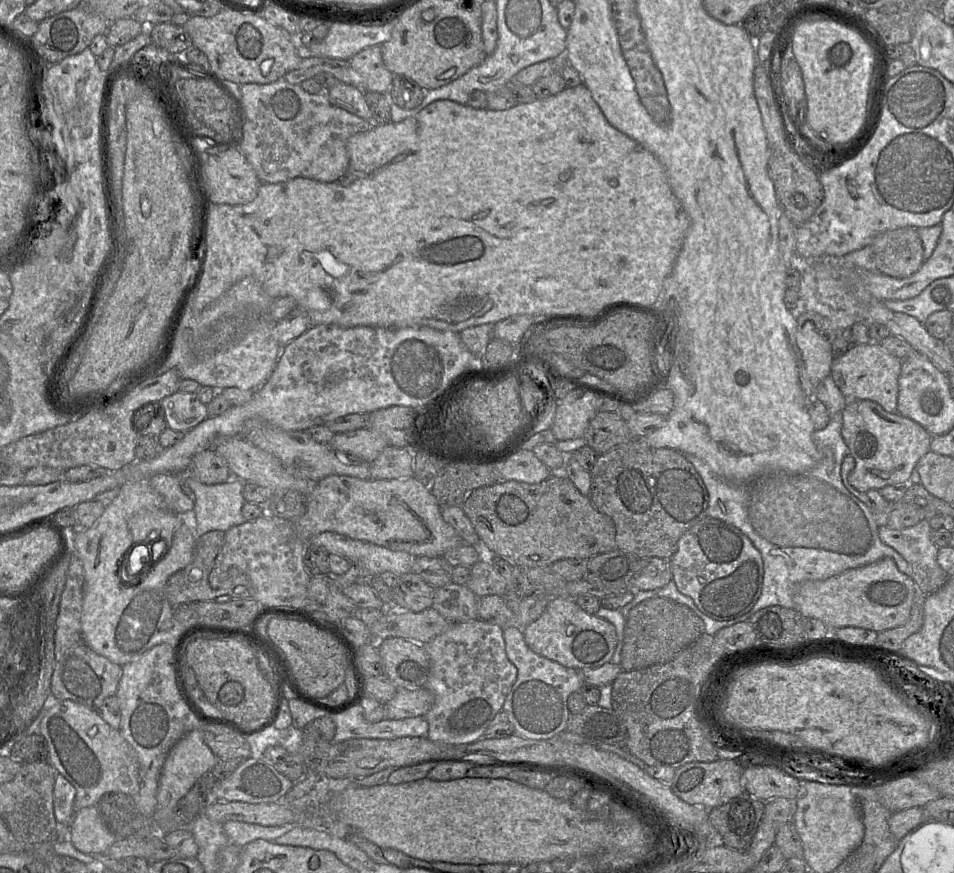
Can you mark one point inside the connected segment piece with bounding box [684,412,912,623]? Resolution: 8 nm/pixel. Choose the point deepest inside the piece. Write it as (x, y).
(807, 526)

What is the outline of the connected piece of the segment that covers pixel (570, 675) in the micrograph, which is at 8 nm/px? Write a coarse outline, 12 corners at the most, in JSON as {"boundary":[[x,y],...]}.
{"boundary":[[503,627],[516,681],[502,708],[514,733],[565,731],[581,672],[534,653]]}

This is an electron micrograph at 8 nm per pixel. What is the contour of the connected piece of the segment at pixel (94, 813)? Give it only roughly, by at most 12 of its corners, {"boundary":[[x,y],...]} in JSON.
{"boundary":[[98,806],[74,813],[70,840],[81,852],[106,853],[117,838]]}

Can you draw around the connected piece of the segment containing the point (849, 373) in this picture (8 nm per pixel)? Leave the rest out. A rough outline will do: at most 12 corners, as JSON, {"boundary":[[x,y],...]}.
{"boundary":[[850,346],[831,377],[848,400],[898,413],[902,360]]}

